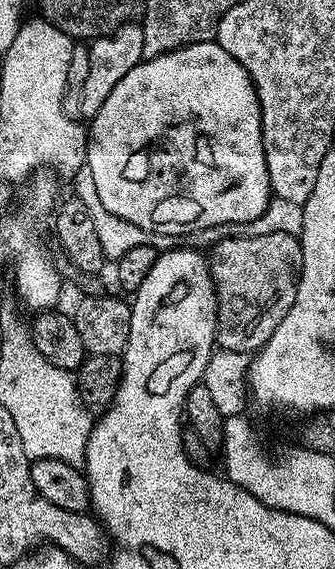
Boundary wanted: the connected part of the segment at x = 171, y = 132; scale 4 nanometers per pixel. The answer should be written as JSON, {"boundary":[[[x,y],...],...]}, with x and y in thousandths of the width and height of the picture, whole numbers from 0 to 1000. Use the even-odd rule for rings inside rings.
{"boundary":[[[612,70],[531,84],[522,91],[478,95],[427,104],[424,111],[394,116],[358,144],[346,144],[346,158],[310,172],[310,186],[263,218],[260,278],[254,295],[275,299],[275,313],[287,318],[287,341],[299,341],[299,355],[310,355],[310,369],[322,376],[346,376],[346,383],[370,383],[370,390],[394,390],[394,397],[418,397],[418,404],[466,415],[516,415],[540,418],[564,408],[603,408],[612,401],[651,401],[660,394],[746,394],[770,387],[794,373],[812,353],[806,315],[800,313],[800,285],[788,250],[782,248],[782,183],[746,142],[740,123],[669,81],[639,70]]]}

